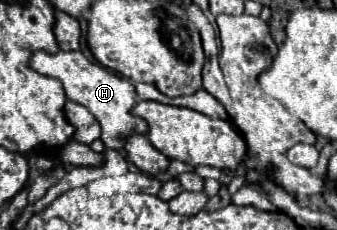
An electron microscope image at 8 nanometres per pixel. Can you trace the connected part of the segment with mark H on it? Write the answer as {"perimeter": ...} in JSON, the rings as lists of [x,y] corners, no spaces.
{"perimeter":[[[64,49],[34,51],[30,55],[30,63],[28,65],[36,73],[42,73],[42,75],[58,79],[60,85],[62,85],[64,95],[90,113],[90,117],[100,125],[100,139],[98,141],[106,149],[120,151],[126,137],[130,137],[132,133],[140,133],[140,135],[144,133],[144,129],[146,129],[144,121],[128,113],[128,107],[136,99],[134,85],[128,79],[108,71],[106,67],[102,67],[98,63],[86,61],[86,57],[80,51],[64,51]]]}

